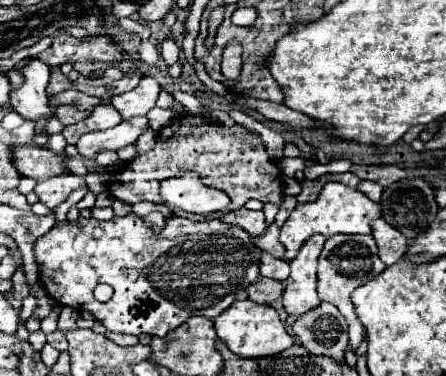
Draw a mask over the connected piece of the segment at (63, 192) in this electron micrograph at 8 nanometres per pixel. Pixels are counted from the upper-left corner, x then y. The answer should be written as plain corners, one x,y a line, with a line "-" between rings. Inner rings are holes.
65,175
65,177
55,177
51,181
45,181
45,183
37,183
35,187
35,193
39,197
39,201
43,205
47,205
49,209
55,209
57,205
61,205
75,189
83,187
85,183
75,177
75,175
-
71,177
71,179
69,179

